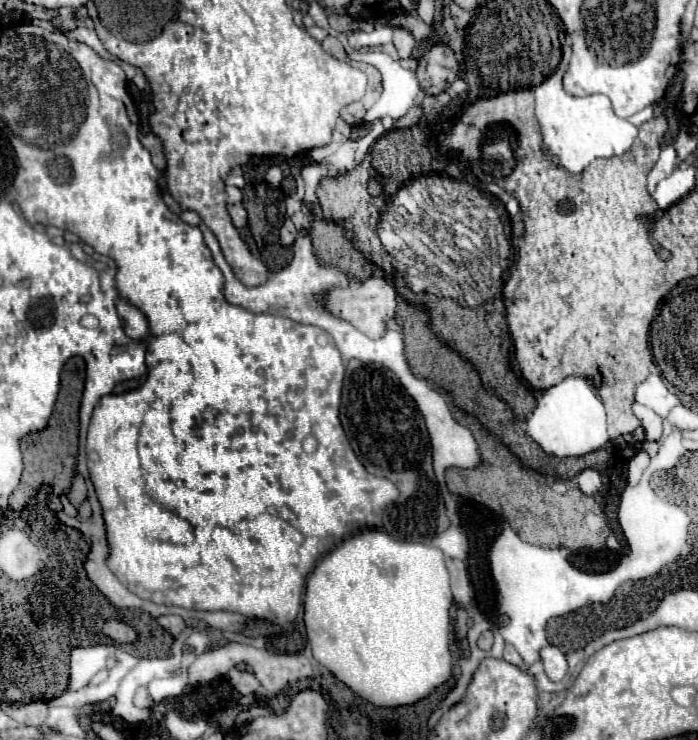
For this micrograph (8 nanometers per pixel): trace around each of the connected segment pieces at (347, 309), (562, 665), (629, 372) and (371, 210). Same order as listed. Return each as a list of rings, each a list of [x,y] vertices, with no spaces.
[[[369,278],[367,282],[351,280],[349,286],[337,288],[329,294],[327,308],[329,308],[329,312],[337,314],[339,318],[351,322],[357,330],[365,332],[371,338],[377,338],[383,334],[389,320],[393,320],[393,314],[397,308],[397,292],[395,292],[393,284],[385,278]]]
[[[545,646],[541,650],[541,660],[545,664],[547,676],[553,682],[563,680],[563,676],[567,674],[567,660],[565,660],[565,654],[557,646]]]
[[[515,90],[499,94],[497,98],[477,100],[471,108],[465,110],[451,132],[441,136],[441,146],[445,150],[459,152],[463,158],[475,164],[477,172],[479,144],[487,124],[509,122],[519,132],[519,150],[523,158],[517,166],[515,184],[503,184],[519,200],[523,214],[531,218],[523,220],[523,246],[519,248],[515,272],[503,288],[503,298],[509,300],[507,322],[515,344],[515,364],[535,390],[547,390],[567,376],[585,376],[593,380],[607,408],[609,436],[615,438],[621,434],[631,434],[641,428],[641,422],[631,412],[635,402],[635,388],[649,376],[653,366],[649,352],[649,326],[661,298],[673,286],[677,286],[677,282],[681,282],[681,270],[665,266],[667,262],[661,260],[651,246],[649,232],[649,216],[659,208],[647,192],[647,174],[659,158],[661,140],[667,130],[667,118],[661,114],[647,120],[639,128],[637,142],[633,142],[629,152],[623,156],[599,158],[581,174],[569,174],[553,166],[543,154],[541,132],[533,106],[535,100],[531,90]]]
[[[368,153],[355,170],[341,174],[341,176],[335,176],[335,178],[321,180],[321,184],[317,188],[317,198],[319,198],[319,204],[323,208],[323,218],[333,220],[335,224],[343,224],[345,230],[351,232],[349,236],[351,236],[353,246],[361,254],[365,254],[365,258],[369,258],[375,266],[379,266],[383,270],[393,270],[389,264],[389,254],[385,252],[385,248],[377,236],[377,222],[379,222],[381,208],[383,208],[383,198],[371,198],[367,192],[367,182],[373,174],[375,172],[371,168],[371,155]]]

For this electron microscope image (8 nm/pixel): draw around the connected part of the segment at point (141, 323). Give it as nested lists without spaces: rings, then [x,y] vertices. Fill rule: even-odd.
[[[117,298],[117,312],[119,312],[125,334],[133,340],[145,342],[149,336],[149,326],[147,326],[147,318],[143,316],[143,312],[123,298]]]

